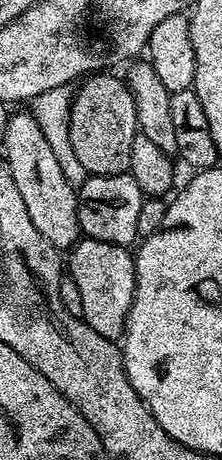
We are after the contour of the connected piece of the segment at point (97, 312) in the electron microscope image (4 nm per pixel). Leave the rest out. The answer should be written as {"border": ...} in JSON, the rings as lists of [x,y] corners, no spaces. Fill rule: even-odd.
{"border":[[[82,237],[68,252],[67,275],[79,285],[79,297],[83,301],[81,318],[85,323],[99,337],[120,340],[125,334],[125,318],[129,316],[137,284],[134,252],[128,246]]]}

